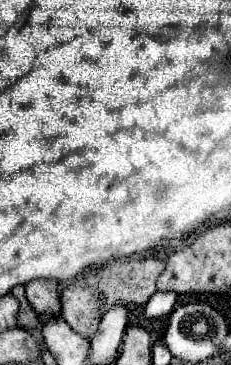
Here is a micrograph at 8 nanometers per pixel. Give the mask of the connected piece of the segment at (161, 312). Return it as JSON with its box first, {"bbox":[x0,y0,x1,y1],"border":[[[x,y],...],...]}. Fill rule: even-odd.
{"bbox":[144,292,176,318],"border":[[[156,292],[148,304],[144,306],[144,316],[146,318],[162,318],[162,316],[168,316],[174,306],[176,306],[176,294],[174,292]]]}

